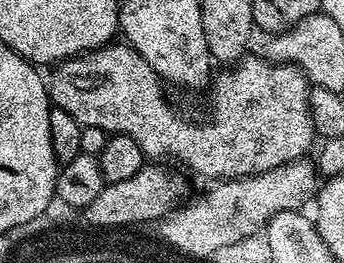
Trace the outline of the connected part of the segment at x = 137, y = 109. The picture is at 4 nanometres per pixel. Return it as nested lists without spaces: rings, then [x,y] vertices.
[[[109,44],[101,46],[99,50],[90,50],[86,54],[80,55],[79,58],[67,58],[65,62],[59,63],[51,71],[52,79],[47,79],[46,85],[48,88],[48,97],[51,105],[57,110],[62,112],[70,112],[70,116],[74,116],[74,120],[78,120],[78,124],[82,127],[89,126],[90,128],[104,129],[106,134],[111,136],[114,134],[125,134],[130,136],[138,148],[144,154],[145,159],[148,160],[166,160],[162,158],[173,158],[176,162],[181,162],[185,166],[185,171],[193,170],[196,174],[201,174],[204,178],[212,178],[211,180],[239,180],[248,177],[249,174],[261,174],[267,170],[273,170],[278,168],[282,164],[290,164],[294,160],[305,157],[309,152],[308,149],[313,146],[317,141],[318,135],[316,132],[316,126],[312,122],[312,113],[310,112],[310,104],[308,103],[308,96],[310,93],[310,83],[297,66],[292,66],[289,62],[273,62],[267,57],[261,56],[261,58],[251,58],[251,56],[245,56],[235,63],[231,68],[224,68],[224,70],[215,75],[210,82],[210,91],[212,90],[212,99],[208,102],[208,122],[191,122],[188,118],[183,118],[174,107],[168,103],[168,98],[164,95],[166,91],[165,83],[154,72],[154,68],[150,68],[150,64],[146,64],[146,60],[142,60],[142,56],[138,53],[134,47],[127,44]]]

